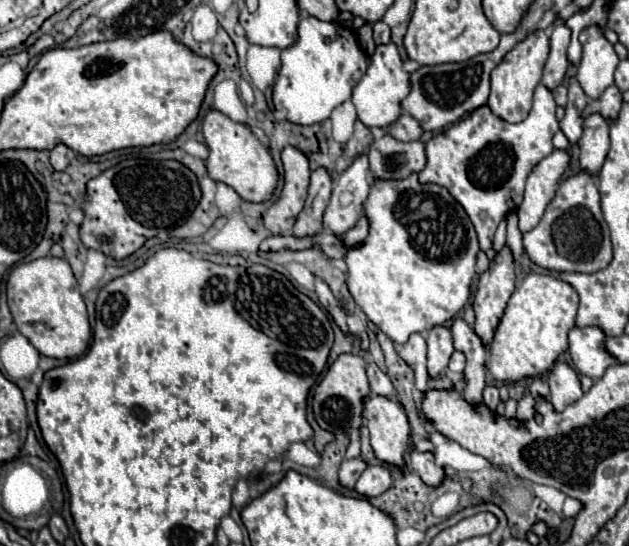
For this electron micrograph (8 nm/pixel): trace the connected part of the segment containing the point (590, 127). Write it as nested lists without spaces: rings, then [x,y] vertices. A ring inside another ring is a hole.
[[[592,113],[590,117],[586,117],[578,145],[582,169],[596,175],[608,153],[608,121],[600,113]]]

